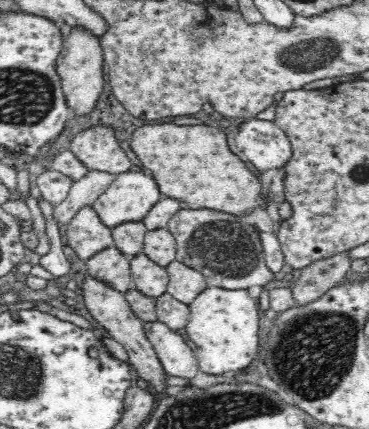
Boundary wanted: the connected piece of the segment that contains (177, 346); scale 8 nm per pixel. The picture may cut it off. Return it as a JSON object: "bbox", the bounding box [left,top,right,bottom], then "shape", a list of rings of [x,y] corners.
{"bbox":[143,321,199,379],"shape":[[[143,321],[143,329],[166,374],[190,379],[199,372],[197,357],[181,335],[159,321]]]}

